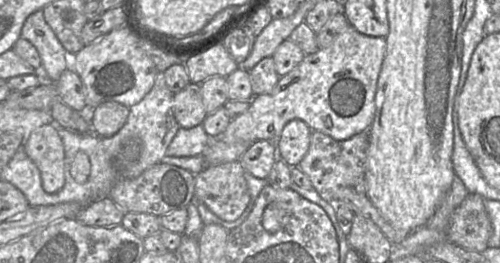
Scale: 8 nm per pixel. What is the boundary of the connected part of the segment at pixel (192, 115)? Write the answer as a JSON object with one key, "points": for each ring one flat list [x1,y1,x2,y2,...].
{"points":[[189,83,173,95,173,112,181,128,189,129,202,125,207,112,203,104,200,84]]}

